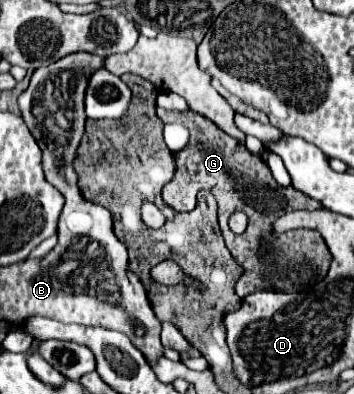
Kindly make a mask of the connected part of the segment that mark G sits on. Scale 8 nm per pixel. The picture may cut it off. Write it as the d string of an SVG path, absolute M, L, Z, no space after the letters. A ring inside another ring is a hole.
M158 109L158 117L162 121L182 121L190 131L188 147L176 153L176 175L162 191L164 201L172 209L188 211L188 197L196 197L196 193L202 189L212 191L212 195L218 201L218 223L226 247L230 249L234 259L244 267L244 275L236 283L236 293L240 297L270 289L282 293L300 293L308 291L326 277L332 261L326 243L270 243L274 237L272 225L278 219L278 213L270 211L270 205L284 205L284 211L290 213L294 209L314 211L320 209L320 203L296 191L292 185L278 185L264 159L252 155L246 149L246 145L238 143L218 125L210 123L210 119L194 111L176 113L166 109ZM236 211L248 215L248 227L244 235L236 235L228 227L228 219Z

